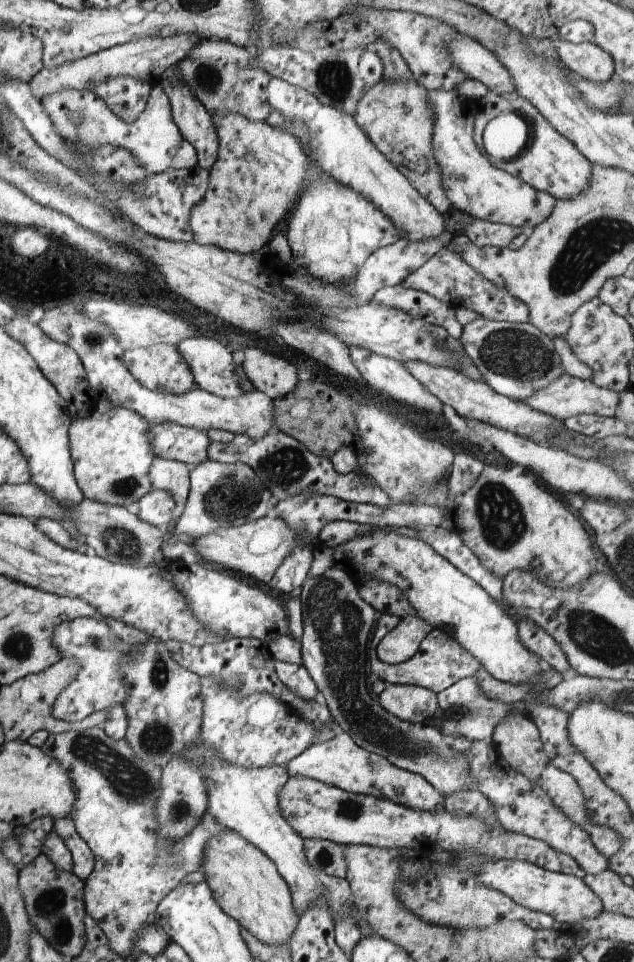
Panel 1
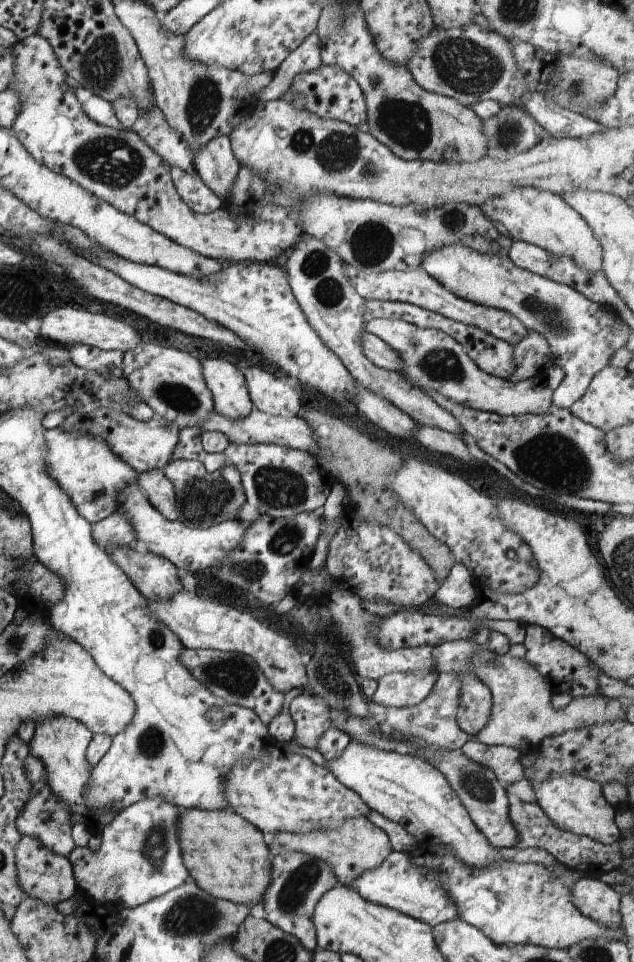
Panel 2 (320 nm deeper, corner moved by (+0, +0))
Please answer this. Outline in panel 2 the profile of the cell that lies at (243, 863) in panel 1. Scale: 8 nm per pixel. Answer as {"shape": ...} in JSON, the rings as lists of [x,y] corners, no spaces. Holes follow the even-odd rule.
{"shape":[[[183,809],[177,816],[177,839],[188,877],[211,898],[227,900],[233,904],[245,904],[245,906],[262,902],[263,894],[271,880],[272,862],[267,859],[270,851],[266,837],[255,826],[250,825],[232,810]]]}

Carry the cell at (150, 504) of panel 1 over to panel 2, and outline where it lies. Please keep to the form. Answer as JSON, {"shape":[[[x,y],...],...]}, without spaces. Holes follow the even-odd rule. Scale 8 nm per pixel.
{"shape":[[[118,511],[94,523],[91,535],[101,549],[107,544],[119,544],[119,546],[123,544],[133,549],[137,542],[131,524]]]}

